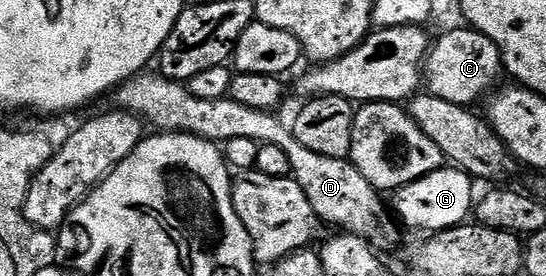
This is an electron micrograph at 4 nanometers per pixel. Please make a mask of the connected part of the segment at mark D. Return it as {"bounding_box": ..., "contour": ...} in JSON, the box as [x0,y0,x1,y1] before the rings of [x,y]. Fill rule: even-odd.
{"bounding_box":[113,71,399,243],"contour":[[[143,71],[137,77],[130,77],[113,90],[113,104],[125,113],[135,113],[147,126],[155,125],[155,130],[164,133],[191,133],[206,141],[225,143],[232,139],[252,139],[263,145],[275,145],[288,154],[290,172],[296,183],[308,195],[312,211],[319,222],[335,225],[335,230],[354,233],[370,243],[394,241],[398,237],[399,226],[392,220],[388,205],[382,202],[383,194],[360,175],[354,162],[344,158],[329,158],[304,147],[296,139],[289,124],[282,125],[278,115],[264,113],[233,99],[212,101],[196,99],[181,81],[170,81],[161,72]]]}

